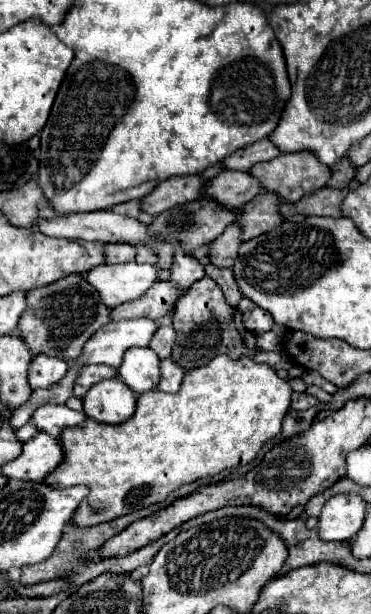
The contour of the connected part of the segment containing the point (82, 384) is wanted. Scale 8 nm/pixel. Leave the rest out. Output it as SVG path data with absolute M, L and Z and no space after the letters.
M105 364L83 366L83 372L79 372L79 380L75 382L73 394L75 394L77 398L83 398L85 392L87 392L93 384L97 384L97 382L101 382L101 380L105 380L105 378L119 378L119 372L117 372L115 368L111 368L111 366L105 366Z

